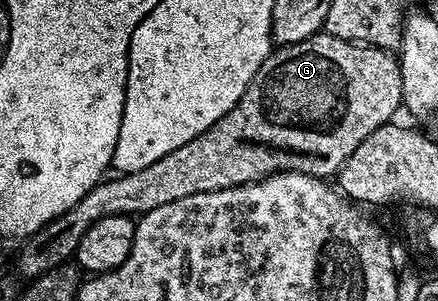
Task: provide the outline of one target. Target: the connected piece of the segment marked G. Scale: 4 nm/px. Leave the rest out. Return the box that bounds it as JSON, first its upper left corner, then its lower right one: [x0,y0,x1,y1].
[17,30,403,278]

